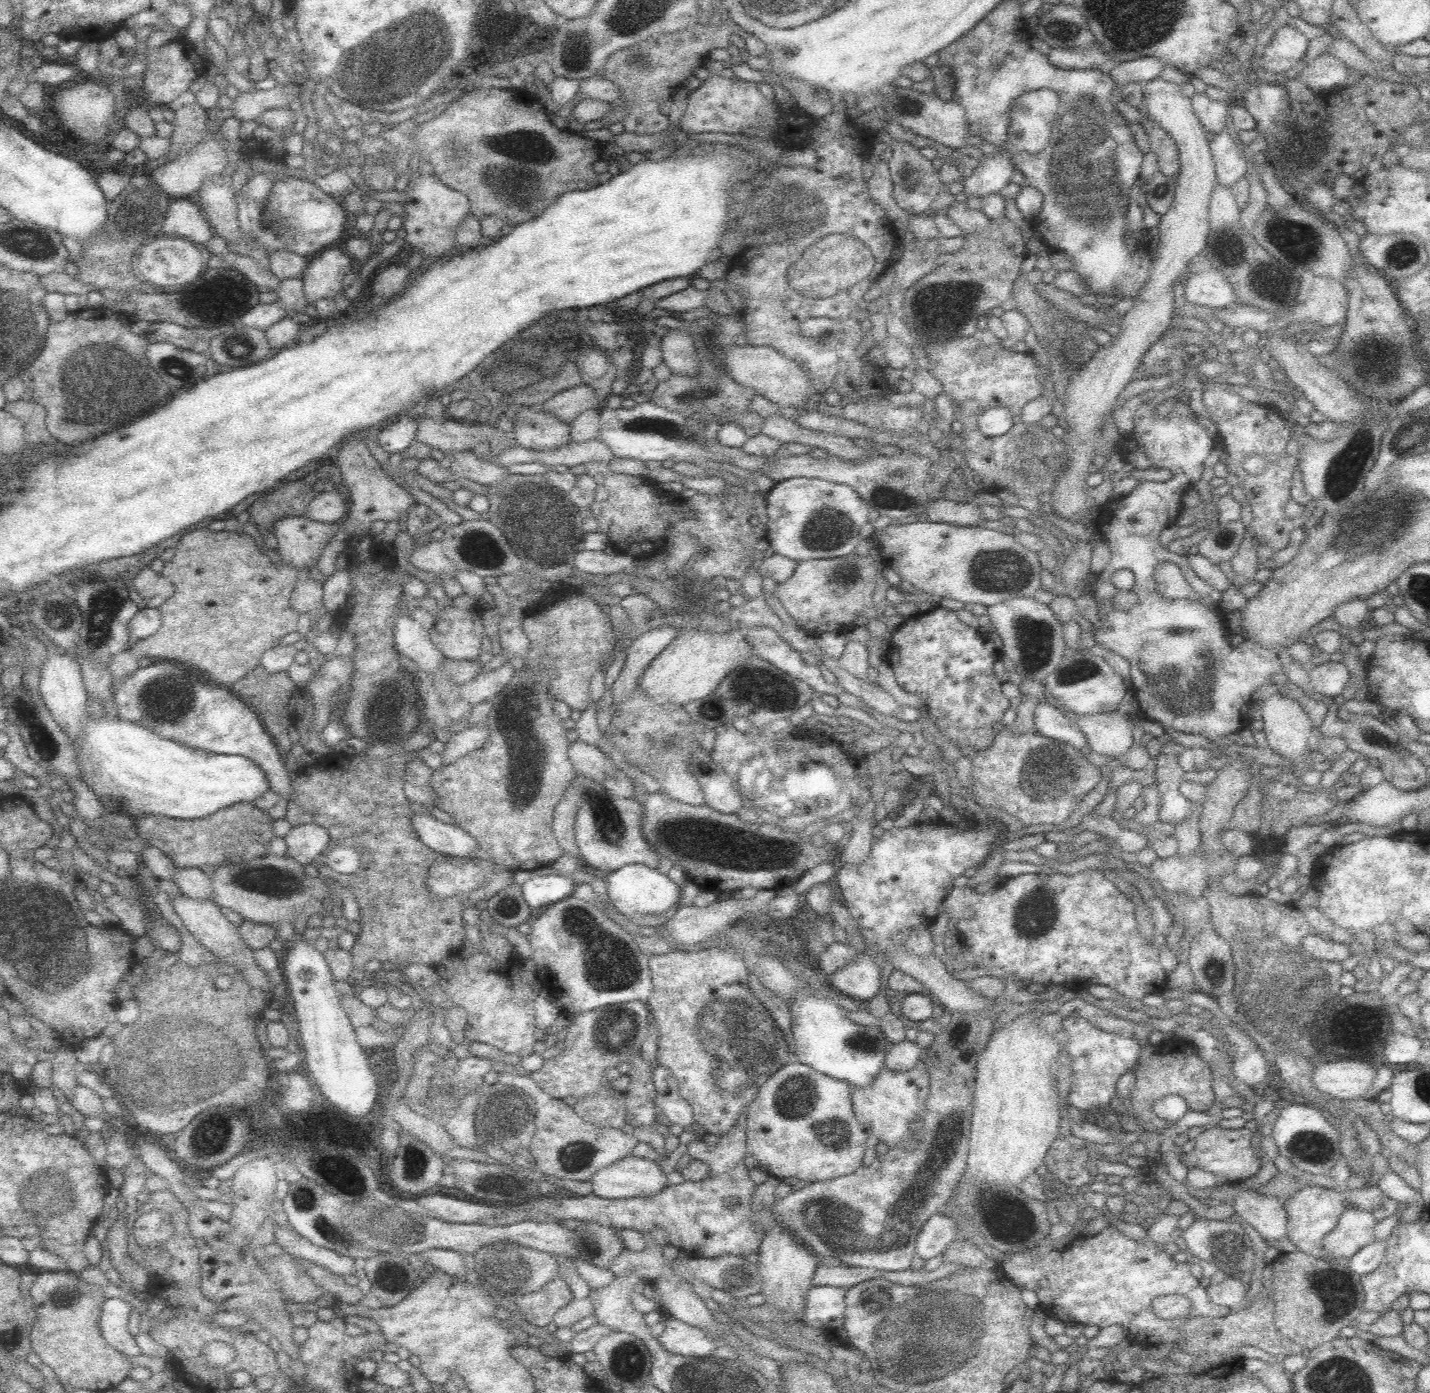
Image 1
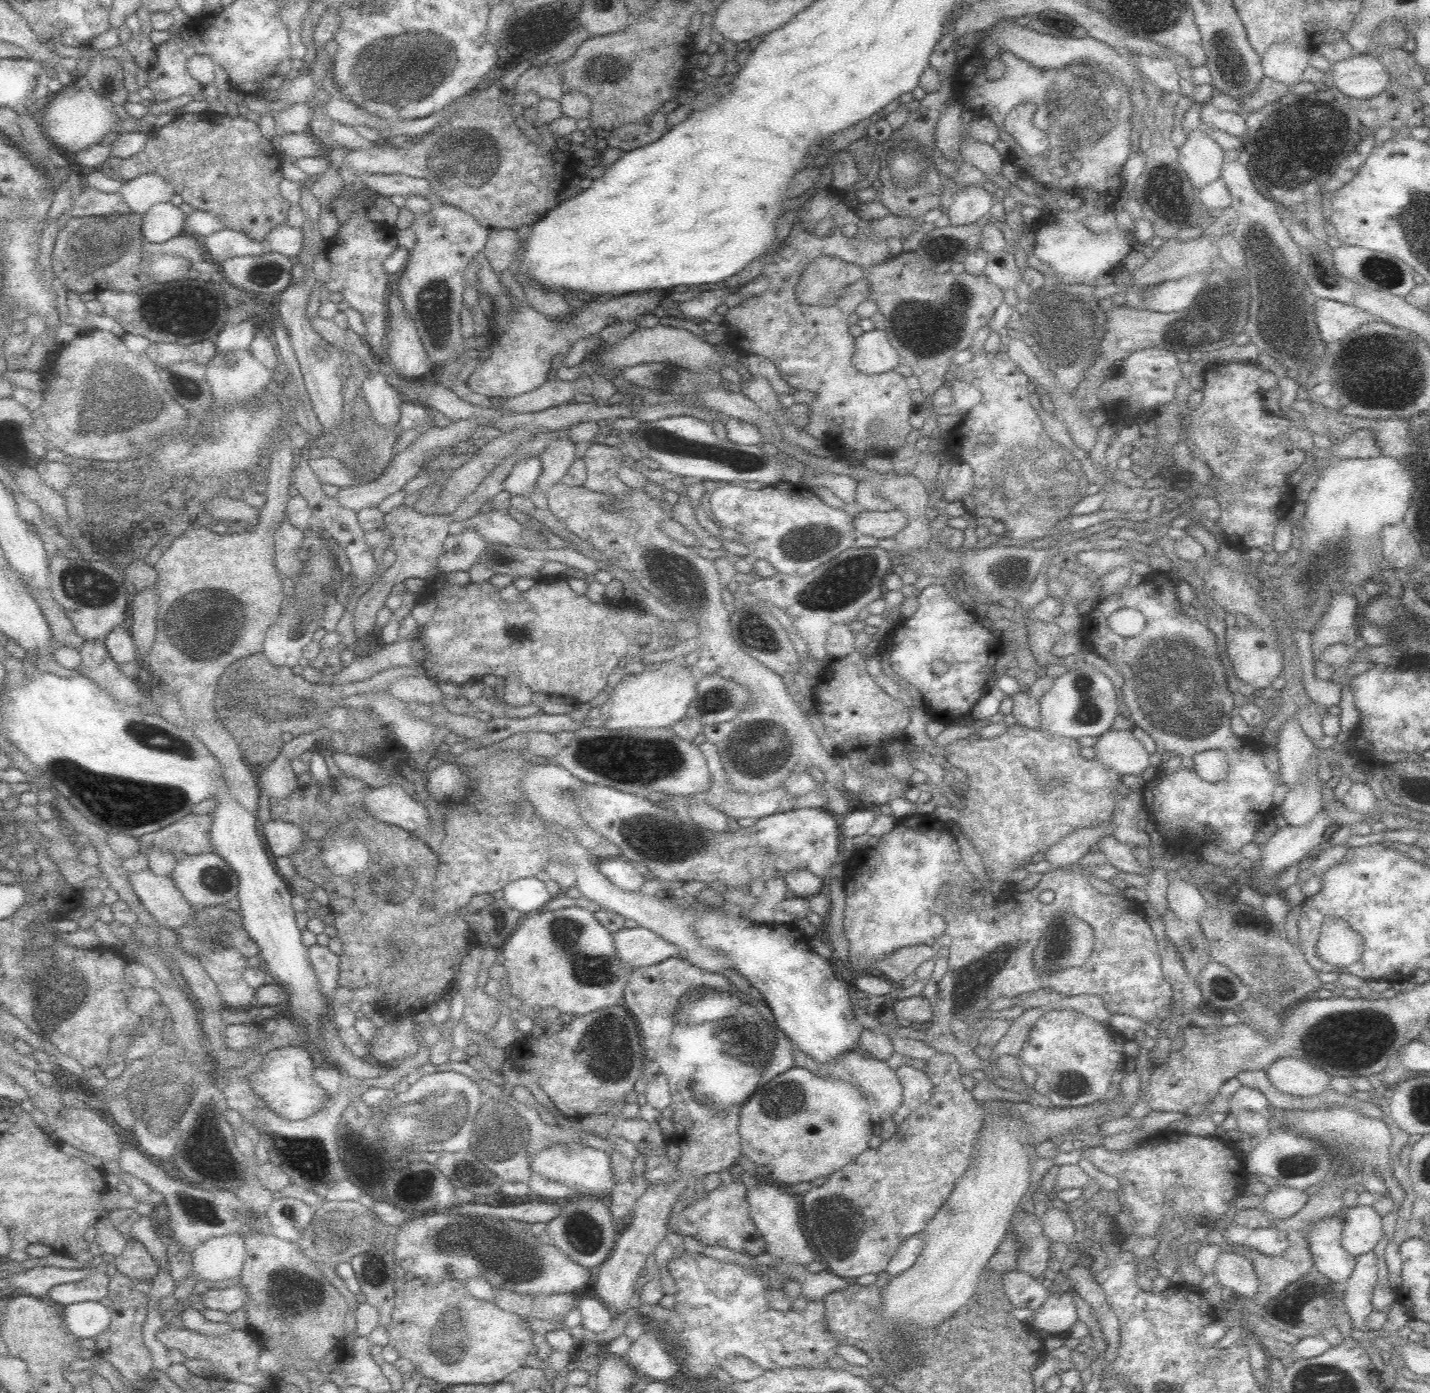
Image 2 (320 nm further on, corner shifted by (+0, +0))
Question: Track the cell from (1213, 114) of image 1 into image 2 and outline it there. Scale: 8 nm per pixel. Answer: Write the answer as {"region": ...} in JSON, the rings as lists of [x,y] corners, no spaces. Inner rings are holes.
{"region":[[[1199,128],[1185,130],[1187,140],[1179,148],[1177,162],[1193,187],[1201,189],[1220,177],[1227,153]]]}

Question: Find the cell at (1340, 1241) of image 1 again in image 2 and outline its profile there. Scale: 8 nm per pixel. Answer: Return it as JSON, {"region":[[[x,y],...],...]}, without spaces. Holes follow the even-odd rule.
{"region":[[[1372,1206],[1348,1207],[1342,1224],[1342,1246],[1356,1258],[1372,1251],[1386,1234],[1382,1216]]]}

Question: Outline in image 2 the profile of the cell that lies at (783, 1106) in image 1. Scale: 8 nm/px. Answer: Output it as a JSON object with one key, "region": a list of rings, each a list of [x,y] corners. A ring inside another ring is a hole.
{"region":[[[791,1067],[790,1070],[784,1072],[784,1074],[776,1076],[764,1086],[759,1087],[756,1092],[750,1096],[750,1099],[742,1104],[740,1119],[738,1124],[736,1124],[736,1130],[741,1137],[741,1156],[746,1156],[746,1158],[749,1158],[754,1162],[757,1170],[757,1177],[763,1182],[764,1180],[772,1184],[774,1184],[774,1182],[780,1182],[781,1186],[786,1184],[786,1187],[790,1186],[790,1184],[800,1182],[811,1183],[814,1179],[820,1178],[820,1176],[828,1176],[828,1174],[832,1174],[832,1172],[844,1168],[844,1166],[848,1165],[849,1162],[852,1162],[853,1159],[868,1148],[868,1142],[870,1142],[870,1138],[872,1138],[872,1134],[874,1134],[872,1127],[876,1125],[872,1123],[870,1116],[869,1102],[866,1101],[862,1092],[854,1087],[852,1083],[842,1079],[824,1080],[824,1078],[814,1076],[812,1072],[808,1072],[808,1070],[804,1070],[804,1068]]]}

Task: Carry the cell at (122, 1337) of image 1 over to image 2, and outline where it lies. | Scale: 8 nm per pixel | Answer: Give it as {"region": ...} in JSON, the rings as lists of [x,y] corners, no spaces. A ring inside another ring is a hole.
{"region":[[[84,1301],[69,1304],[62,1312],[66,1329],[74,1338],[92,1338],[98,1336],[110,1324],[108,1302]]]}

